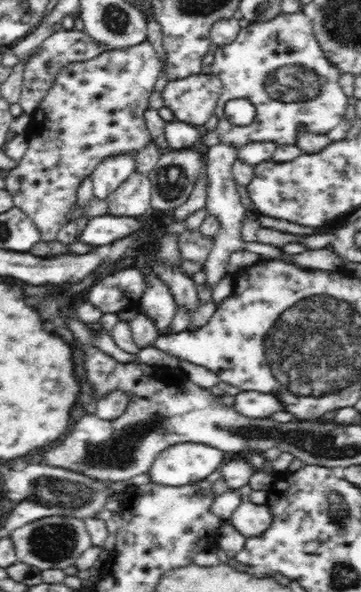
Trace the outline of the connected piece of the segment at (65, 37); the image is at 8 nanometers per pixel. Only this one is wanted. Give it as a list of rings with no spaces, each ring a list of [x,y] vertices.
[[[83,29],[54,31],[46,41],[40,43],[40,47],[41,50],[38,54],[25,61],[19,104],[26,114],[32,114],[42,103],[48,90],[55,84],[56,76],[65,65],[94,59],[94,57],[106,50],[104,46],[97,45],[96,41],[92,41],[92,38],[88,37],[88,34],[84,33]]]

